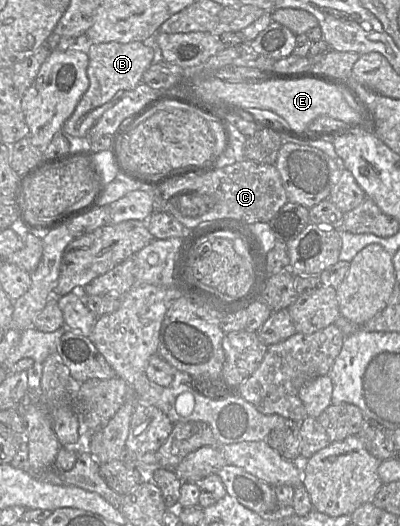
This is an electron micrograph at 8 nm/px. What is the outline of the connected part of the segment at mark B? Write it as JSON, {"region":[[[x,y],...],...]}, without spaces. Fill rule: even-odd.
{"region":[[[109,42],[85,45],[89,63],[87,76],[89,87],[77,104],[73,114],[65,121],[61,132],[74,140],[74,145],[85,145],[86,136],[102,114],[114,106],[125,94],[135,89],[145,71],[151,66],[154,51],[142,42]]]}

